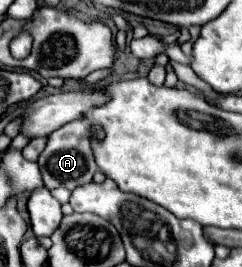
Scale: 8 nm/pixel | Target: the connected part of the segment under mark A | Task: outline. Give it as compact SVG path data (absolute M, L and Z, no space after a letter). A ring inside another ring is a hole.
M74 120L74 122L64 124L62 128L54 130L48 136L46 148L42 150L42 154L38 158L42 180L48 190L54 190L58 186L74 190L78 186L92 182L92 176L98 168L96 168L96 162L94 162L94 156L90 150L90 132L92 132L92 128L86 120Z

